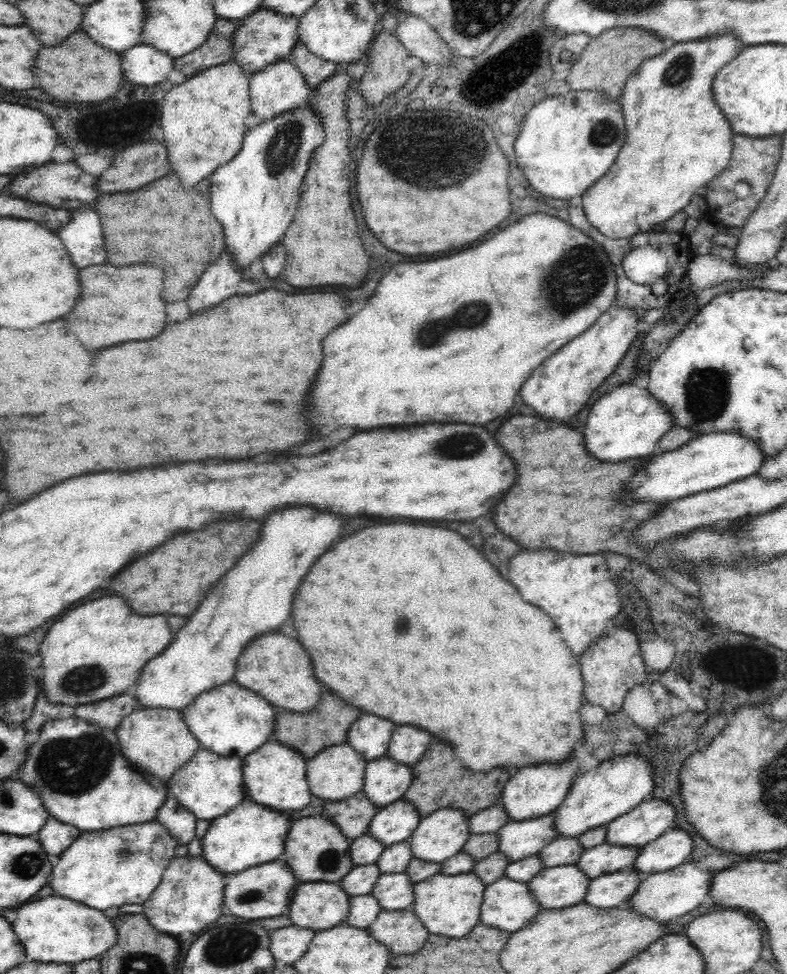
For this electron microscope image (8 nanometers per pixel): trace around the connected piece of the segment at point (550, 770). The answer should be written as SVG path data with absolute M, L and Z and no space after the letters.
M572 758L556 766L530 766L514 771L508 782L504 784L500 803L508 815L508 820L514 822L532 820L556 811L568 794L568 788L576 776L576 768L578 764L576 759Z

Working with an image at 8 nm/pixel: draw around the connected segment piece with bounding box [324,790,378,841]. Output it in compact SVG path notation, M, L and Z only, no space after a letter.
M362 790L352 795L345 800L326 801L324 804L324 818L332 821L348 841L366 835L368 824L378 810Z

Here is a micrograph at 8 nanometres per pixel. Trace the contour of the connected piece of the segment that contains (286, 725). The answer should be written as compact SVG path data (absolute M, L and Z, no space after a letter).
M322 692L318 704L305 713L297 713L281 709L276 712L276 724L274 724L274 738L272 740L298 752L304 759L312 759L319 751L346 743L348 728L358 716L359 708L340 700L339 696L332 692Z

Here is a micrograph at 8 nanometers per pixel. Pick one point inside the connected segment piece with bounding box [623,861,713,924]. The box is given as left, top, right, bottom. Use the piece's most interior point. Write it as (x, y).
(664, 897)

